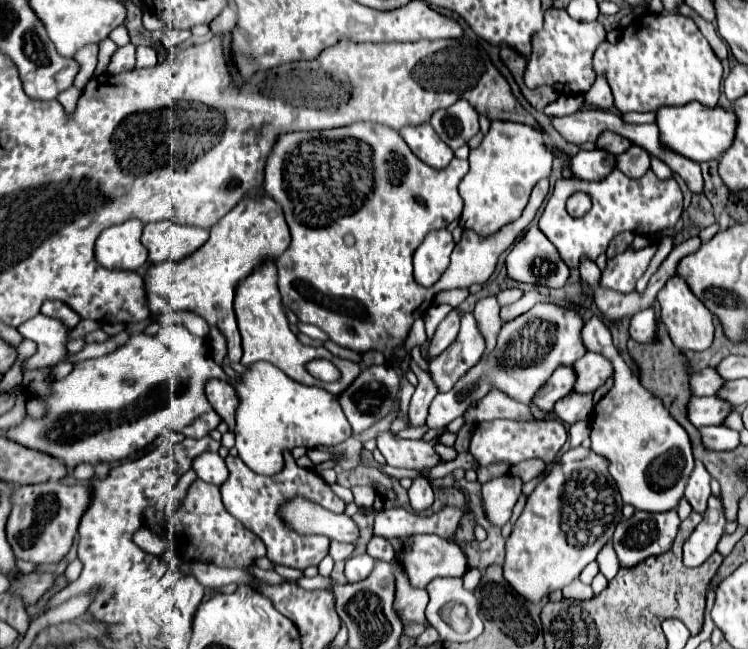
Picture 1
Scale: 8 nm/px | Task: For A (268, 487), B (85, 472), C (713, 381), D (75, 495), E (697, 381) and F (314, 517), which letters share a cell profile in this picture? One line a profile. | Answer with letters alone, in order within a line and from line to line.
A
B
C E
D
F

